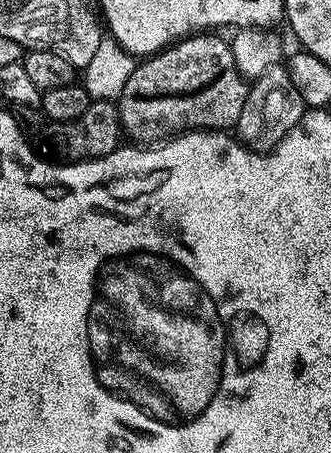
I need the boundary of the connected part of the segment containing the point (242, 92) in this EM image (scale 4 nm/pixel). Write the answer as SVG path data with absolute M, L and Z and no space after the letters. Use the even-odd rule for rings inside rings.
M228 50L228 59L220 59L218 81L214 85L200 85L200 87L204 87L204 91L194 95L192 89L186 89L186 91L164 91L160 95L150 97L148 127L160 127L160 139L169 139L187 131L226 131L237 126L246 103L248 81L236 67L236 59L232 59L231 50Z

